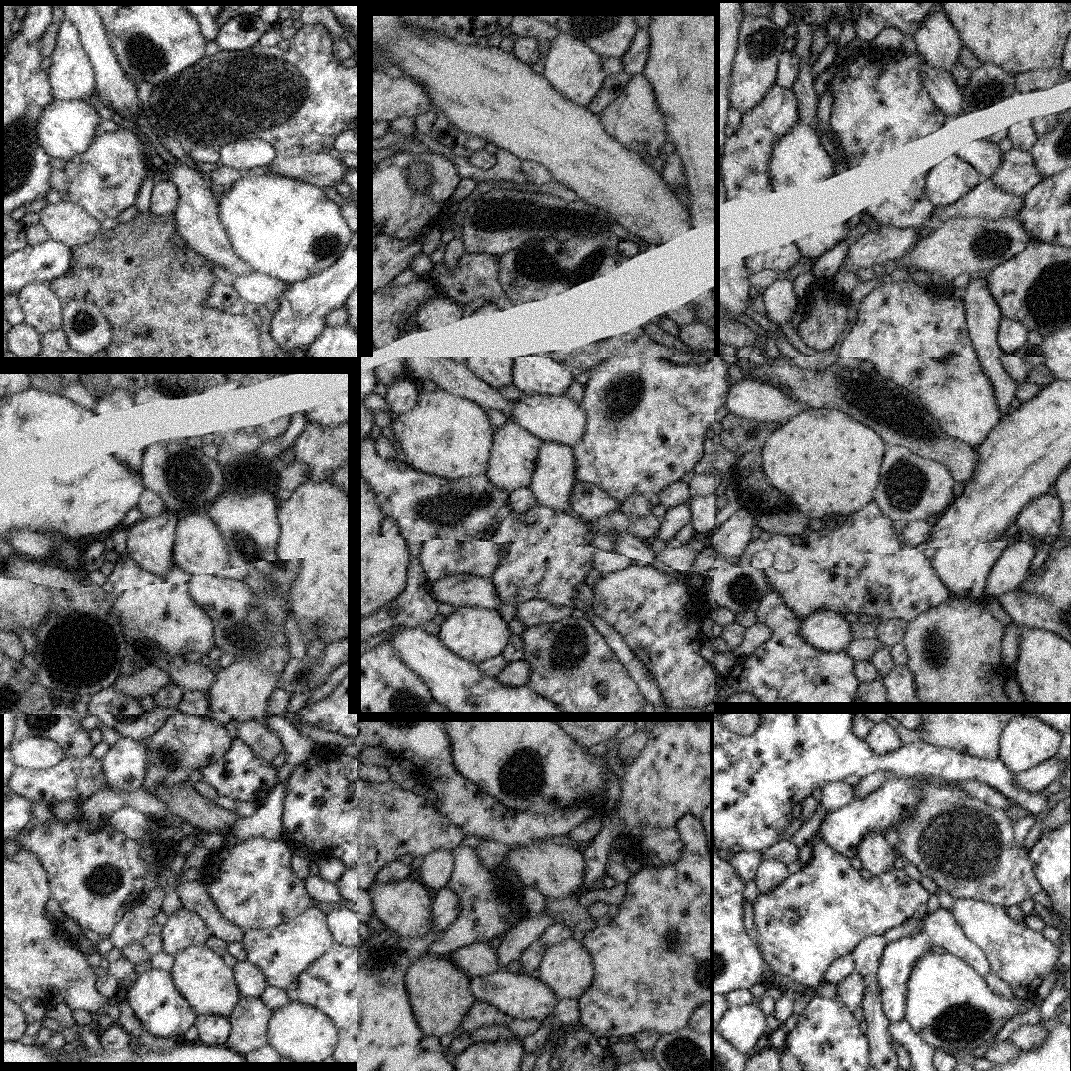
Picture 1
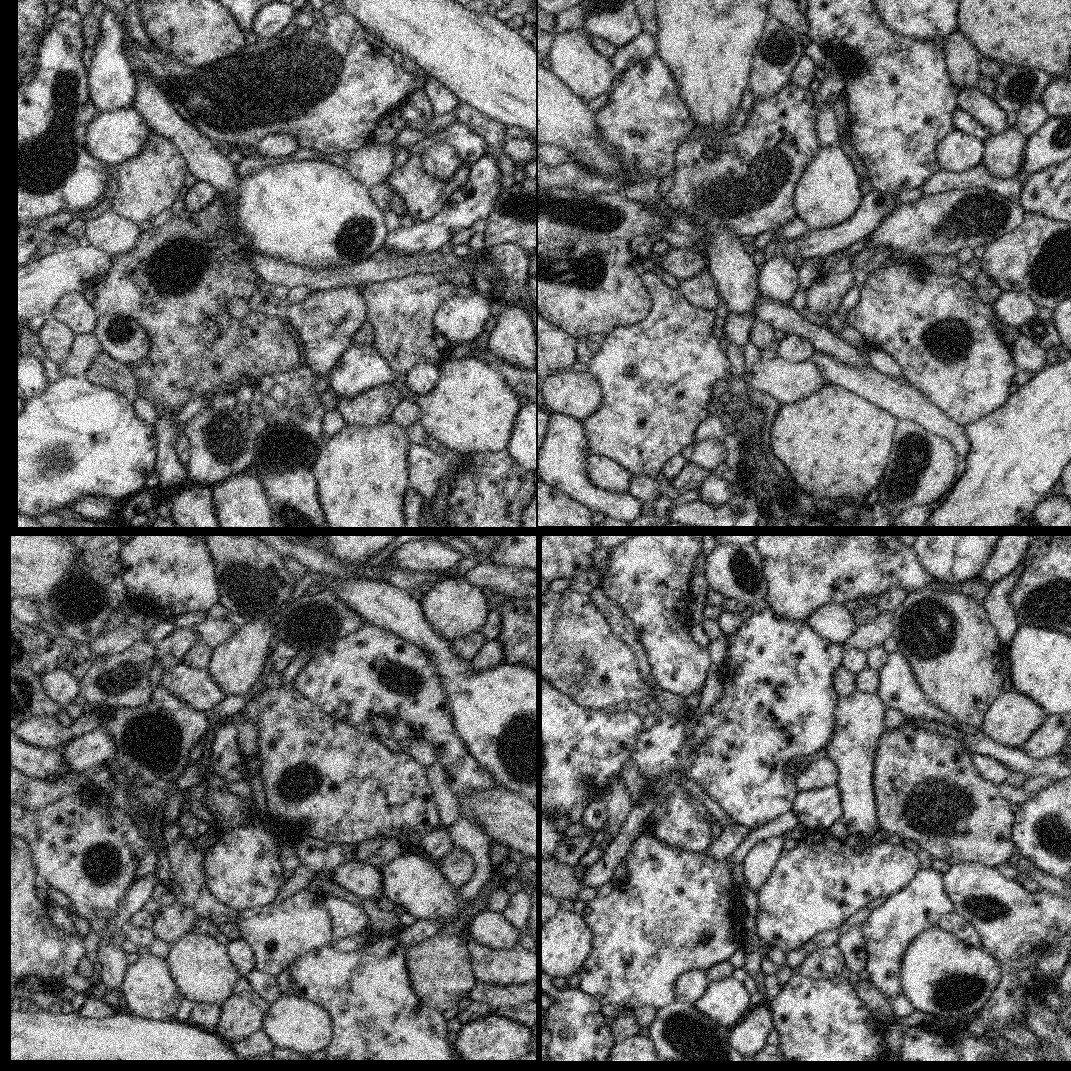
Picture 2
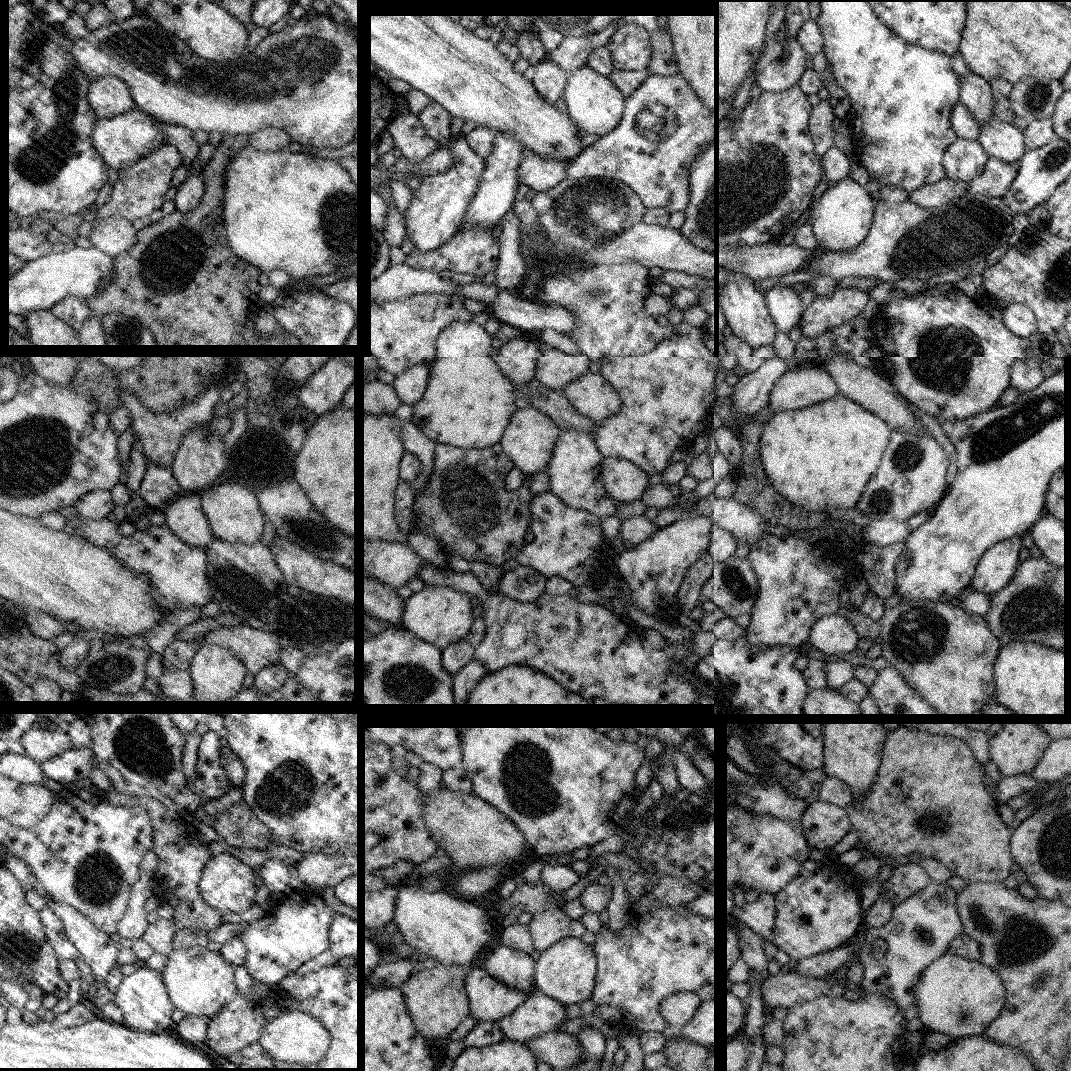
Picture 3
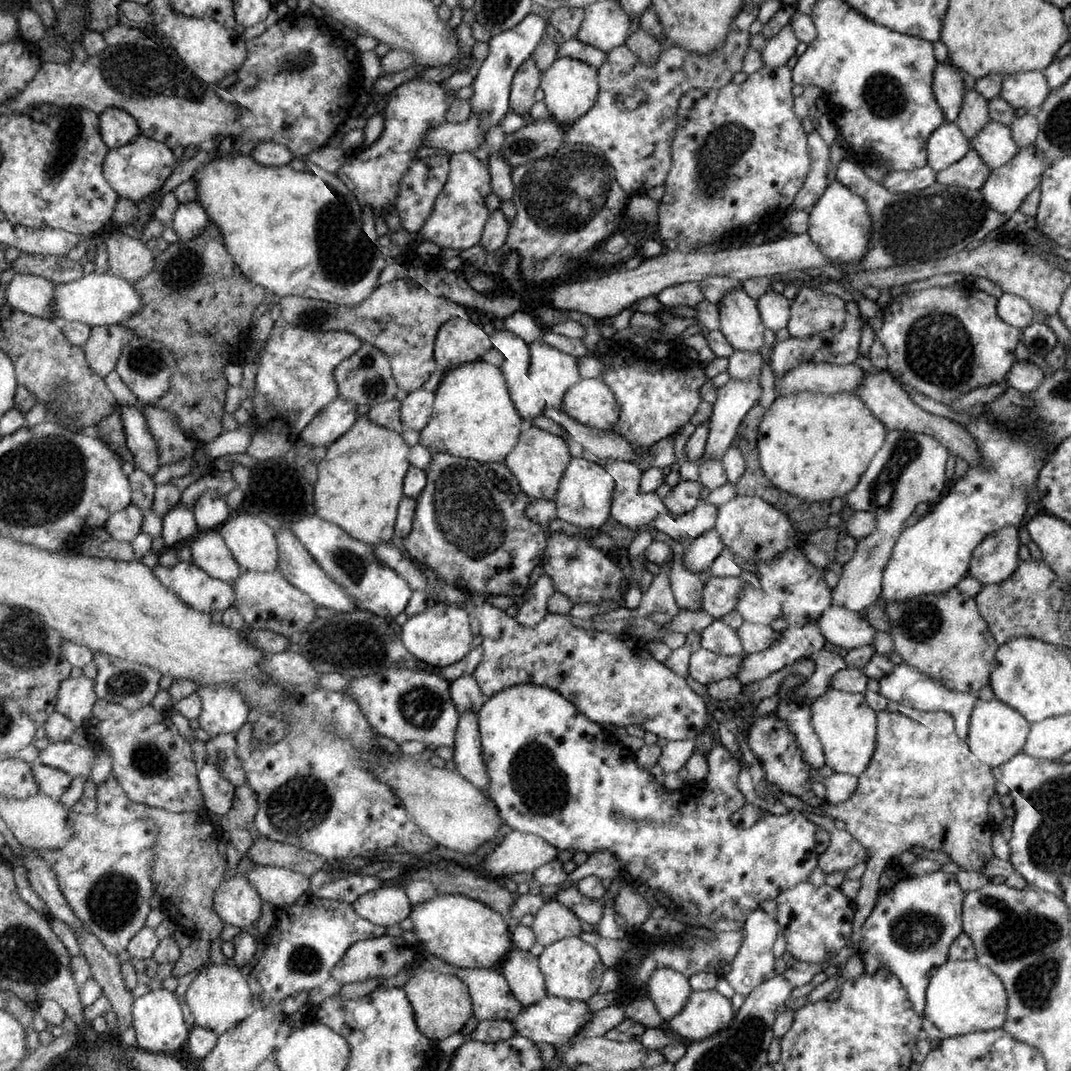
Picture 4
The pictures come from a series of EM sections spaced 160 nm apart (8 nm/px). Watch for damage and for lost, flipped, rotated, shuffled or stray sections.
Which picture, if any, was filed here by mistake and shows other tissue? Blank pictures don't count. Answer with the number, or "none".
none

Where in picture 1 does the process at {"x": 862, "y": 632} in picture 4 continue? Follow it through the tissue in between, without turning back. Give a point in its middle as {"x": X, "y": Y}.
{"x": 825, "y": 630}

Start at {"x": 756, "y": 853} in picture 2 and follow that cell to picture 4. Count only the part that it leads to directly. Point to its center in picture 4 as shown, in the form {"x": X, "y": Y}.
{"x": 755, "y": 963}

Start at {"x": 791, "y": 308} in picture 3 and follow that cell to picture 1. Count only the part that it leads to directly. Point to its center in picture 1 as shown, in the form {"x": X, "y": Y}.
{"x": 780, "y": 301}

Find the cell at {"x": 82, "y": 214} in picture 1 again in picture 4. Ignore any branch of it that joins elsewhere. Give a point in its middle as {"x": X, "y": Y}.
{"x": 129, "y": 258}

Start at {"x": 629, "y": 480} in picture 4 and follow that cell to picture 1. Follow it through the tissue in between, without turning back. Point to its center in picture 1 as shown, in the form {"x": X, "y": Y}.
{"x": 590, "y": 503}

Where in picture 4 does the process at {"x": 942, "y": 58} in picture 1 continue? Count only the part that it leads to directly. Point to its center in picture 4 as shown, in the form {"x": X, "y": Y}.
{"x": 973, "y": 116}

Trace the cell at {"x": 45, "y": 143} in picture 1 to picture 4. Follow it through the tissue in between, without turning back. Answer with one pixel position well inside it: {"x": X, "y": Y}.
{"x": 141, "y": 170}

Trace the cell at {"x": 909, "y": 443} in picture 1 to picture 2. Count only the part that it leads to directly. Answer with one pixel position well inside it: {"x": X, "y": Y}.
{"x": 904, "y": 402}

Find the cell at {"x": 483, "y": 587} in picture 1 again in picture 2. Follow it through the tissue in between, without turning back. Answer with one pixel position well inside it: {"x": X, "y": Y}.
{"x": 424, "y": 556}

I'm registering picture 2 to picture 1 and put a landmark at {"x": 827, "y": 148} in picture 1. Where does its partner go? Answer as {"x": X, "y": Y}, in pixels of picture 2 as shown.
{"x": 842, "y": 154}

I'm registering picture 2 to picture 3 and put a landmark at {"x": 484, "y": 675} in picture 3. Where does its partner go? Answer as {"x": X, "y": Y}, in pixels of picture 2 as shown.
{"x": 488, "y": 674}

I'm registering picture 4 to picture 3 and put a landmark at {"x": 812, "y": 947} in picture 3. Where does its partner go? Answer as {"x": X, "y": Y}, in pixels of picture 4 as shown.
{"x": 811, "y": 947}

